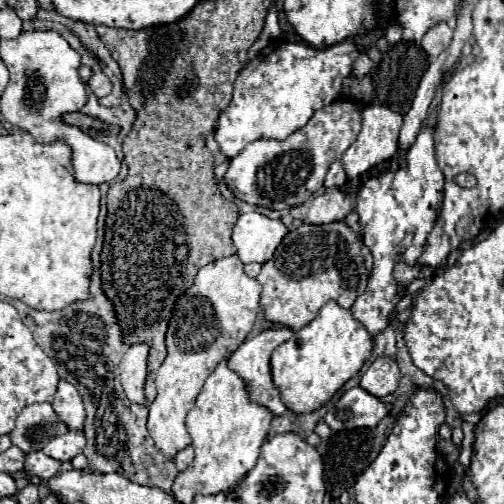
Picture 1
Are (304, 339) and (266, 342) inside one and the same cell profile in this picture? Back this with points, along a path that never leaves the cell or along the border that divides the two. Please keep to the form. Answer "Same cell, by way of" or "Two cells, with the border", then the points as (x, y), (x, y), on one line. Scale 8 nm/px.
Two cells, with the border (287, 409), (286, 404), (282, 401), (280, 390), (274, 385), (270, 359), (272, 353), (282, 343), (291, 339), (295, 332)

